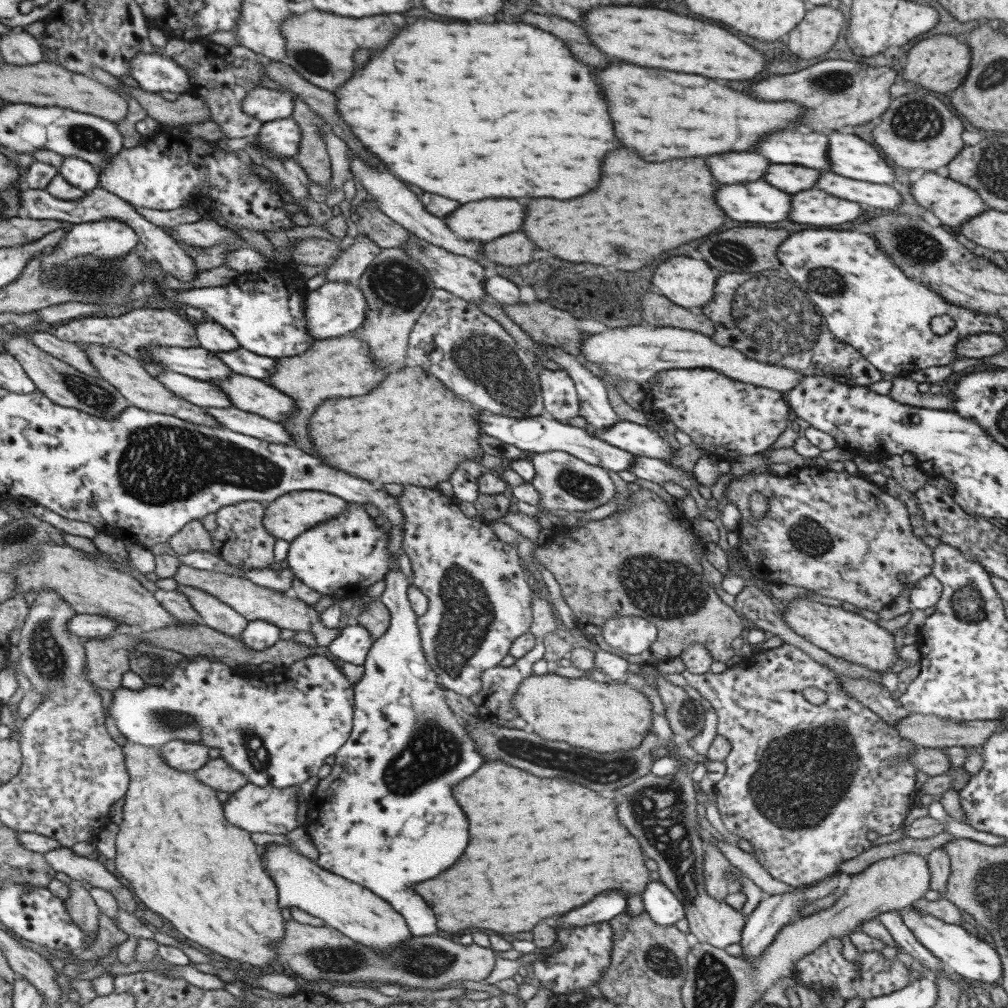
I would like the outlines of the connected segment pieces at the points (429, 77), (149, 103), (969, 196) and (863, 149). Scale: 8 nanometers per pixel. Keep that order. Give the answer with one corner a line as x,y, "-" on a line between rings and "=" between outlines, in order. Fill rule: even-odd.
418,18
410,26
406,24
402,32
398,32
398,38
390,40
386,50
382,50
380,54
372,54
370,62
364,68
356,70
354,76
346,82
346,86
340,86
336,90
336,98
338,98
338,110
342,120
346,120
346,124
352,126
360,142
366,144
366,148
376,158
380,158
380,163
384,163
392,175
396,175
402,182
422,188
424,192
440,194
450,200
458,200
462,204
472,200
484,200
484,198
532,196
532,198
568,200
568,198
582,196
598,186
600,164
606,152
618,148
612,120
608,116
606,102
600,96
600,88
596,84
592,68
584,62
578,62
570,54
570,50
562,44
562,40
528,24
504,24
504,22
444,24
444,22
=
140,86
127,87
127,90
117,92
127,99
136,99
147,116
170,127
192,125
209,120
210,109
206,101
192,96
192,92
180,94
175,102
168,102
162,96
145,92
=
928,171
928,174
912,183
910,192
920,206
928,208
942,220
943,226
954,230
964,220
986,210
975,190
949,177
943,178
934,171
=
834,132
828,136
828,140
828,158
832,164
832,172
874,184
890,184
895,181
892,167
880,158
876,148
872,148
858,136

